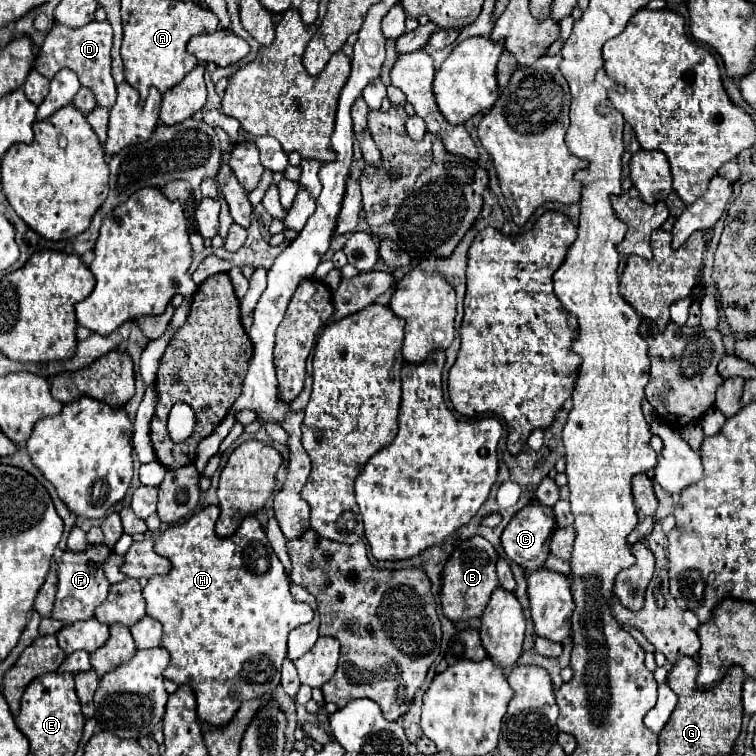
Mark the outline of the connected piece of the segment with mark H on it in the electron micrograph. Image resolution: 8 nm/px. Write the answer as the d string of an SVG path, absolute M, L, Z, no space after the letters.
M211 505L204 510L200 510L198 514L190 516L186 522L182 524L176 524L176 526L170 526L158 540L156 540L156 552L160 556L166 556L170 558L172 562L172 570L166 574L166 576L152 576L146 584L146 588L142 590L144 598L146 598L146 610L148 610L148 616L160 620L162 628L164 628L164 636L162 636L162 646L170 652L170 666L164 670L164 678L172 680L172 682L178 682L178 684L184 684L184 678L186 682L192 686L194 690L194 696L196 696L196 712L198 712L198 718L204 720L204 722L210 722L210 724L216 724L216 726L222 726L224 722L230 722L232 714L240 708L242 702L246 700L254 700L258 696L268 696L272 694L278 684L280 684L280 666L282 666L282 660L286 658L288 654L288 634L300 626L300 624L306 624L312 620L314 612L308 604L300 604L300 602L294 602L292 600L292 594L290 594L290 580L288 580L288 574L284 572L284 566L282 562L278 560L278 556L274 554L272 550L272 544L264 532L264 528L260 526L260 522L256 520L256 516L248 516L242 520L240 528L228 536L228 538L220 538L216 536L214 532L214 524L216 524L220 516L220 509L218 506Z

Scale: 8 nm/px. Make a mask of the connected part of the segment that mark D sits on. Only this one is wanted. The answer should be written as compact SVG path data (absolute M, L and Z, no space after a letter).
M94 20L88 26L80 26L80 28L54 24L44 40L40 56L34 62L34 68L48 80L62 68L74 70L82 86L88 86L96 94L98 106L112 108L116 102L116 84L110 68L110 48L112 48L112 26L108 26L108 22Z

